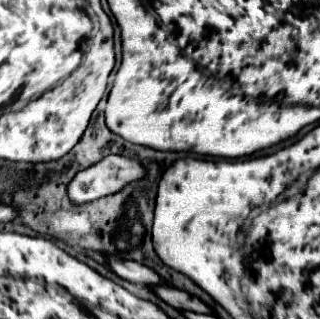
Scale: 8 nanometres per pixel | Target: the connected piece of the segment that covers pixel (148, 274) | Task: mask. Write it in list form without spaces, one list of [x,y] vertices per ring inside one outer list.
[[[107,257],[107,265],[115,275],[119,275],[121,279],[127,279],[131,283],[141,283],[141,285],[159,285],[161,283],[161,277],[153,269],[149,269],[141,263],[133,263],[133,261],[119,259],[119,257]]]

